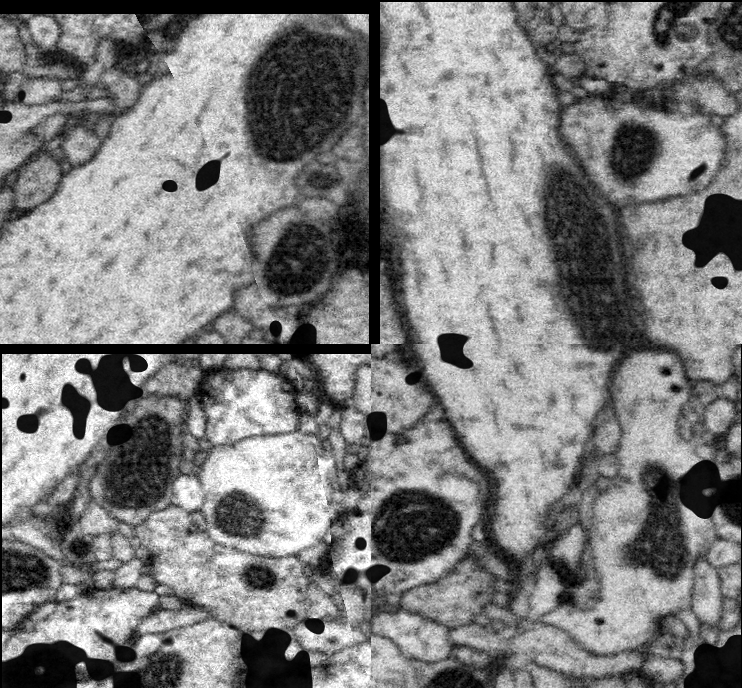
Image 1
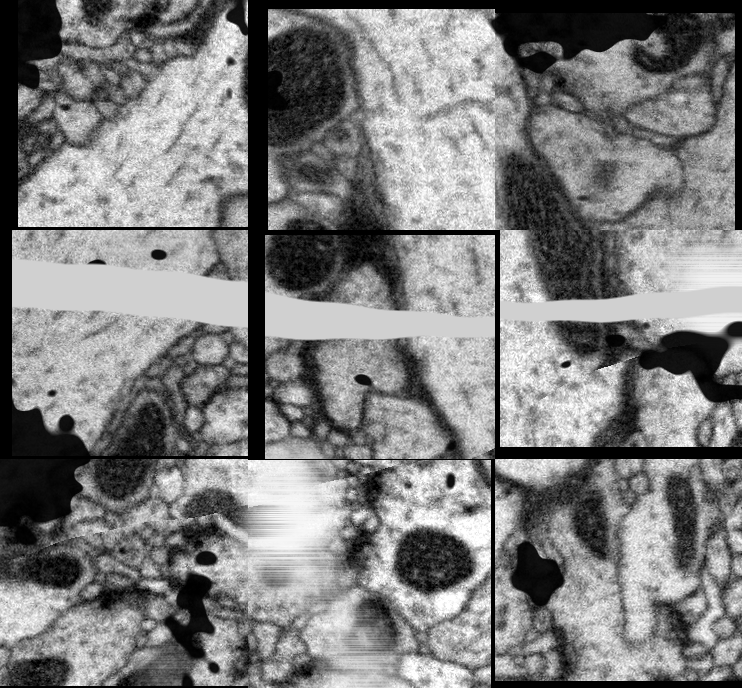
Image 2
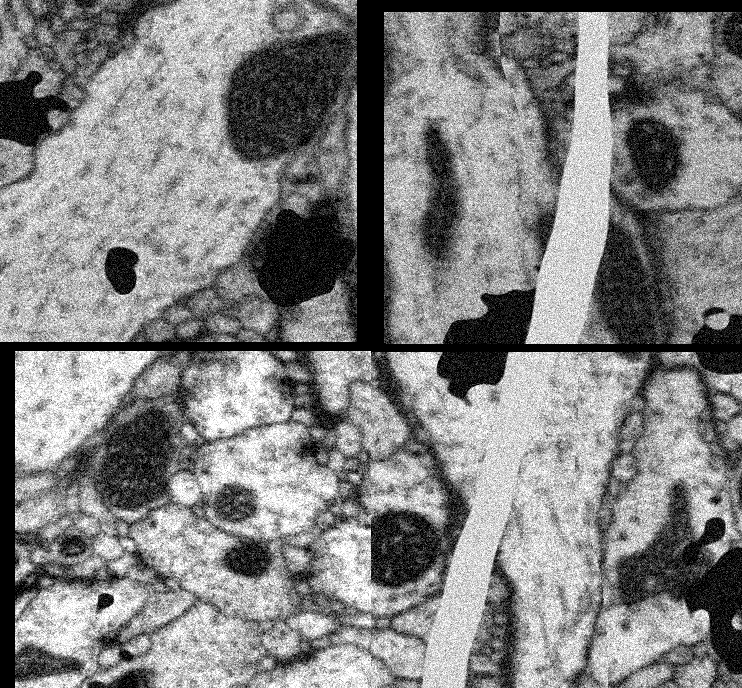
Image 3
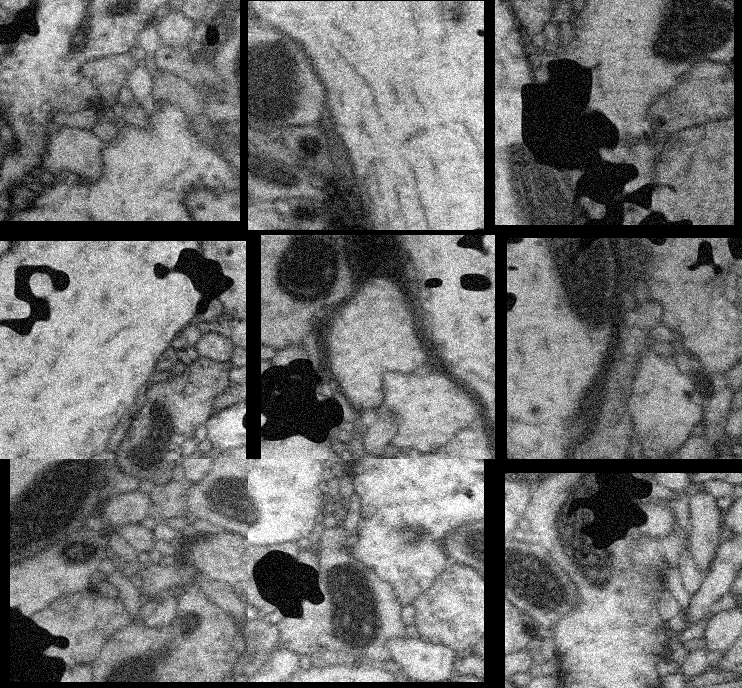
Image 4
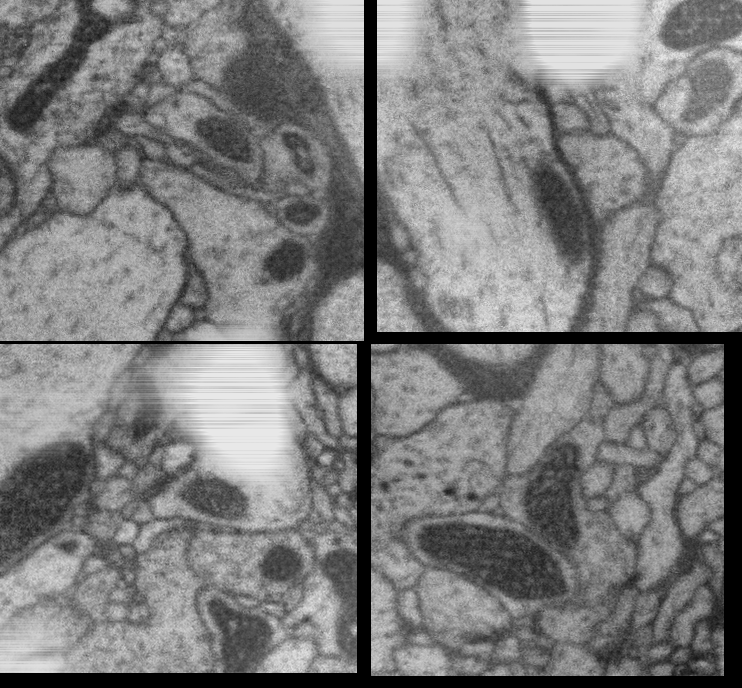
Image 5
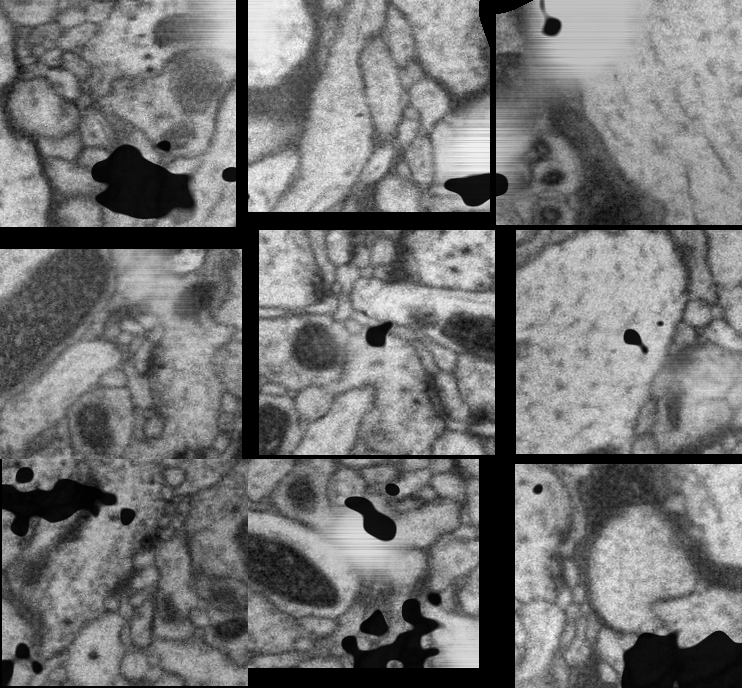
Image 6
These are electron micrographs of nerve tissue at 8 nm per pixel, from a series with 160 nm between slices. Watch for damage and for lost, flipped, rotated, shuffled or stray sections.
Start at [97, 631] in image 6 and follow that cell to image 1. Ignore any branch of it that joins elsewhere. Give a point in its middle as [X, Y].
[80, 144]

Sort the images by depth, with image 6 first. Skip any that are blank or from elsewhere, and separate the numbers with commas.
6, 5, 4, 2, 1, 3

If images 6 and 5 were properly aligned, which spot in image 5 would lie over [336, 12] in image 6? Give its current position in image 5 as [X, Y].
[594, 246]

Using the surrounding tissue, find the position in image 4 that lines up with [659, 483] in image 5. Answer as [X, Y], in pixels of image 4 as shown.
[688, 509]

